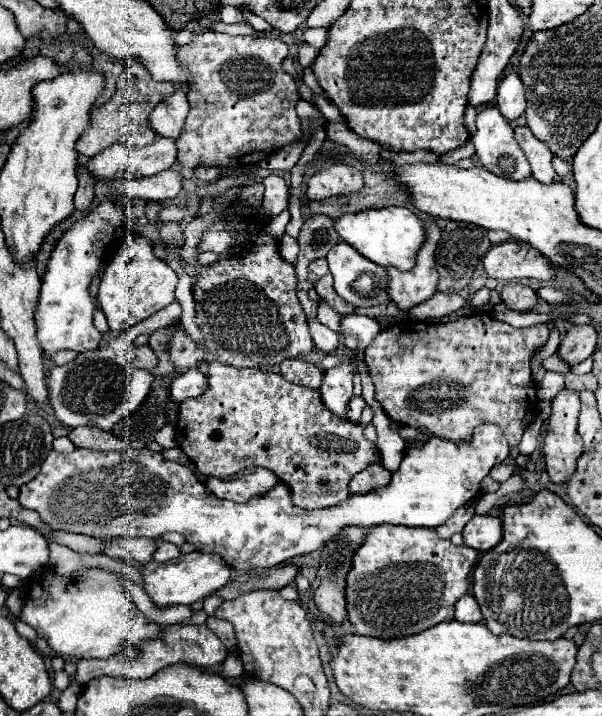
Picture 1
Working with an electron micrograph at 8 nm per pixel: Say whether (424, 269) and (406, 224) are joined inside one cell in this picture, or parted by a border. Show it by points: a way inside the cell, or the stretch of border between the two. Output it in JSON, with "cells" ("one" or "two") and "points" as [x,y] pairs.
{"cells":"two","points":[[387,268],[394,266],[407,271],[415,265],[415,256],[425,241],[424,223]]}

